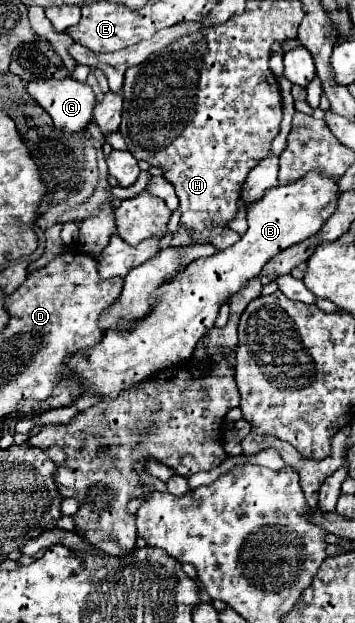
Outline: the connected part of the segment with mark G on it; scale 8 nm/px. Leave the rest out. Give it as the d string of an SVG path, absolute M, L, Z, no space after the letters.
M41 79L25 85L27 93L51 115L57 129L83 131L93 119L95 95L87 83L67 79Z

